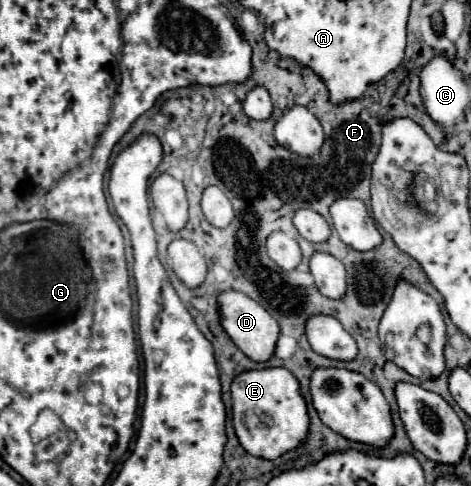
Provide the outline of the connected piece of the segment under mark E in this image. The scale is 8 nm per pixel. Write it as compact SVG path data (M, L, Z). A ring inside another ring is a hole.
M265 367L239 373L231 383L233 399L233 429L241 447L263 459L277 459L293 451L307 435L309 415L305 399L299 393L299 381L285 367ZM265 417L269 417L265 421Z

